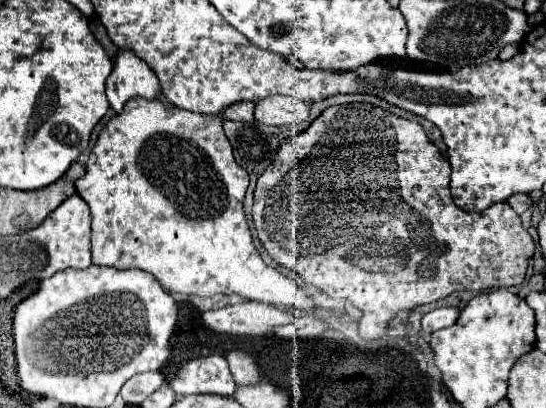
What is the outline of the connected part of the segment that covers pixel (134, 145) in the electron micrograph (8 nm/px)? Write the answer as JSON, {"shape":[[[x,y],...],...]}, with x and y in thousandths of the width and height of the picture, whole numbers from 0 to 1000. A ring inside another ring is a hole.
{"shape":[[[245,238],[245,243],[238,243],[238,252],[231,252],[223,277],[209,282],[190,306],[190,316],[179,331],[179,346],[168,360],[168,375],[161,385],[158,429],[139,444],[139,473],[161,498],[161,507],[168,517],[168,645],[172,650],[198,650],[198,654],[212,654],[212,659],[260,659],[260,664],[271,664],[289,684],[289,694],[308,718],[366,723],[366,728],[388,728],[396,718],[407,718],[407,723],[432,718],[432,723],[440,723],[440,728],[447,728],[454,738],[473,738],[473,743],[531,757],[531,762],[542,762],[549,772],[557,772],[557,767],[575,772],[582,748],[560,718],[560,708],[553,699],[538,694],[531,679],[505,664],[502,654],[491,654],[484,645],[484,635],[476,630],[476,620],[473,620],[473,610],[469,610],[469,600],[462,591],[462,571],[458,571],[458,556],[454,556],[454,542],[451,542],[447,512],[443,512],[451,463],[454,463],[454,429],[432,400],[432,390],[425,380],[425,360],[421,360],[421,350],[418,350],[418,341],[414,341],[414,331],[407,321],[407,282],[363,282],[355,272],[326,267],[322,257],[308,252],[304,243],[275,248],[275,243]]]}

